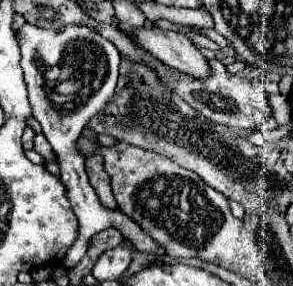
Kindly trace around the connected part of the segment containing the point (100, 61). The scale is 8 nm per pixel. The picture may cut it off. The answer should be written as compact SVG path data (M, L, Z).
M24 24L18 32L18 44L22 50L22 70L28 84L28 96L32 104L34 118L40 122L44 136L52 144L52 150L60 164L60 180L66 186L66 198L72 204L72 210L78 218L78 236L72 248L68 250L62 266L66 270L74 268L90 248L90 238L110 226L122 232L124 238L138 242L142 250L154 250L160 260L168 258L166 250L158 246L140 226L130 220L120 210L110 210L100 204L94 188L88 182L84 170L84 158L76 150L76 140L82 134L82 128L108 106L116 92L120 52L112 42L94 34L88 26L72 26L70 30L44 30L32 24Z

